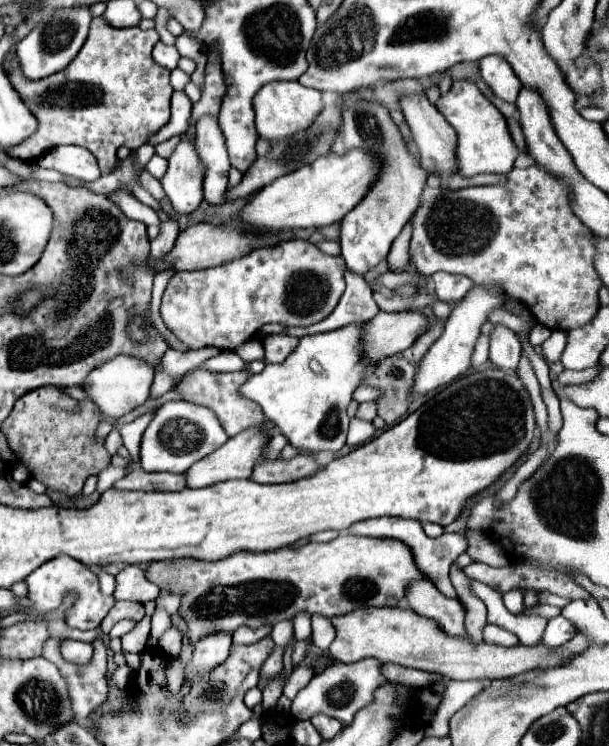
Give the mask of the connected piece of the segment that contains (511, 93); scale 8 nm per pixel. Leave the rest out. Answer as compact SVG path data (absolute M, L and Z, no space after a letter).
M488 55L480 61L480 75L492 87L496 97L514 103L520 91L520 79L506 59L500 55Z

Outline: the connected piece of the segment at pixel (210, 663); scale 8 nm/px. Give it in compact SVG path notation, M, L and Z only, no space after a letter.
M214 633L214 635L202 637L194 647L192 659L184 667L184 681L192 685L198 679L204 679L214 667L218 667L228 659L230 645L232 645L230 633Z

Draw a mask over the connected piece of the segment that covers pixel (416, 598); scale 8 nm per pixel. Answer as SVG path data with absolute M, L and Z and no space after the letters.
M418 579L410 583L406 591L406 601L410 609L418 615L438 621L438 625L448 635L466 635L462 603L458 599L442 595L428 579Z

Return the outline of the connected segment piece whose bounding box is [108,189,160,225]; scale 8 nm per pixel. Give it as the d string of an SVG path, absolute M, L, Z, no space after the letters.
M116 189L108 195L110 201L114 201L120 211L128 217L128 219L134 219L134 221L142 221L144 225L160 225L160 219L158 215L154 213L154 209L150 209L148 205L140 203L134 195L122 191L122 189Z

